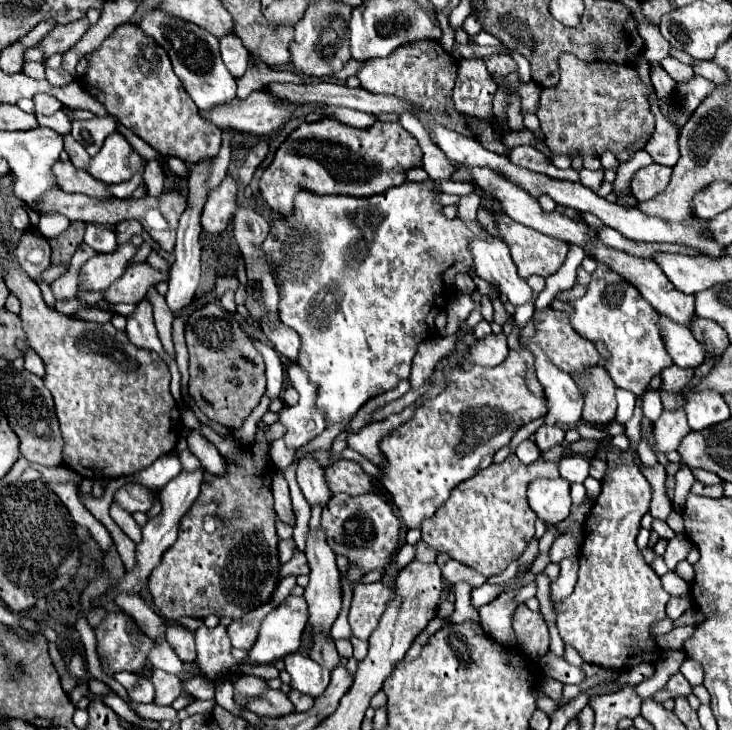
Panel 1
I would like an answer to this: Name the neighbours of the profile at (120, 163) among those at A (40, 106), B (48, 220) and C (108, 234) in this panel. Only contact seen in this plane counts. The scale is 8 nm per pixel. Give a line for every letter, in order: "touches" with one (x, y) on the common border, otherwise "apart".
A: apart
B: apart
C: apart

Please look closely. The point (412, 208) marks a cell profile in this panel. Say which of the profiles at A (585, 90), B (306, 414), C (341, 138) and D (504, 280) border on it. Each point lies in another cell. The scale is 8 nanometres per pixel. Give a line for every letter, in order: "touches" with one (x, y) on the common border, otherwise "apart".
A: apart
B: touches (316, 392)
C: touches (336, 195)
D: touches (470, 252)

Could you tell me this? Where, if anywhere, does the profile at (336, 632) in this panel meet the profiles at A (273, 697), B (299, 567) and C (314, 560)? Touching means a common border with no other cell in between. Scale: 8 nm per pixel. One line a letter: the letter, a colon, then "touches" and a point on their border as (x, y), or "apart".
A: apart
B: apart
C: touches (340, 609)

